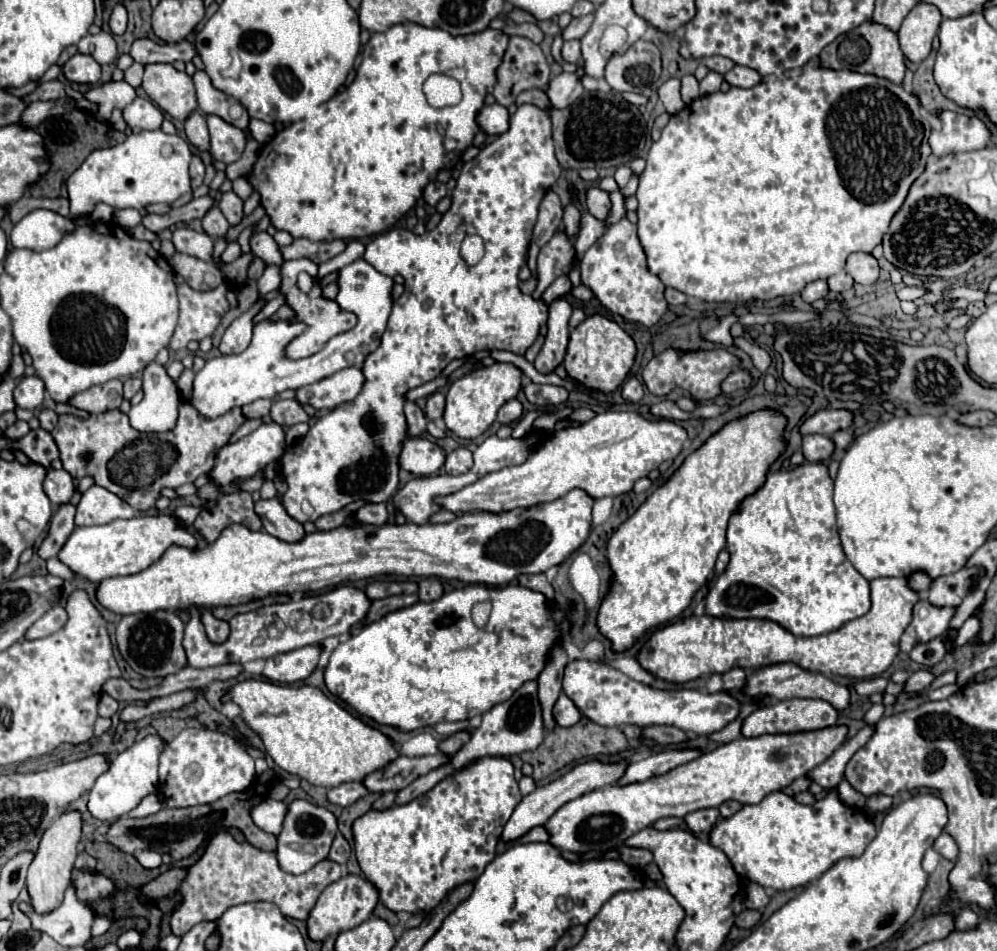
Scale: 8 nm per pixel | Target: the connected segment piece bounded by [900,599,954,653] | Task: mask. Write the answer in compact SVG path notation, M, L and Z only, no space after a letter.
M920 599L912 609L912 623L904 631L900 639L900 651L910 653L914 645L928 643L946 633L954 609L950 607L934 607L926 599Z

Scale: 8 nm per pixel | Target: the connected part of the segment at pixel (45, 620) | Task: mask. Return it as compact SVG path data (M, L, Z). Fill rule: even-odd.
M52 607L48 613L44 613L28 631L26 631L26 639L40 639L40 637L48 637L52 633L56 633L58 629L62 629L68 621L68 613L62 607Z

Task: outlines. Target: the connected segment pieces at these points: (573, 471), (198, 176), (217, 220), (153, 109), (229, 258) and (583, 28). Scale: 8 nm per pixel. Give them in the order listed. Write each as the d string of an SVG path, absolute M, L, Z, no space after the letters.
M606 411L578 427L556 429L522 463L488 473L476 483L438 499L444 509L460 513L510 511L554 501L572 489L584 489L594 499L632 491L634 481L646 477L662 461L674 459L688 439L686 429L672 419L646 419L632 411Z
M194 155L189 166L192 189L196 189L203 184L205 173L206 167L202 159L198 155Z
M212 207L202 219L202 227L204 227L204 233L208 233L212 239L218 239L228 231L230 223L226 221L226 217L220 213L218 207Z
M134 99L134 103L130 103L124 109L124 119L130 127L138 127L138 129L160 129L164 115L160 111L158 105L154 105L148 99Z
M230 243L226 249L224 249L224 253L220 255L220 261L216 263L216 267L220 269L222 265L226 265L226 263L232 263L234 259L238 259L240 257L240 245L238 243Z
M584 15L584 17L574 17L572 21L570 21L570 25L566 27L566 29L562 29L560 31L560 35L562 35L562 39L564 41L568 41L568 39L580 39L580 37L584 37L586 35L586 31L590 29L590 25L592 25L592 15Z

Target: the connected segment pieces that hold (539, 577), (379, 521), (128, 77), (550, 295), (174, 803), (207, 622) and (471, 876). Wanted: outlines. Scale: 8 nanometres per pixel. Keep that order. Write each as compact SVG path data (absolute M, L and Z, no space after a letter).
M544 573L520 575L520 577L518 577L518 583L520 583L522 587L530 587L530 589L534 589L534 591L544 593L548 599L554 599L554 589L552 589L550 583L546 581L546 575L544 575Z
M370 503L370 505L364 505L362 509L356 511L356 519L360 523L380 527L380 525L386 525L390 521L390 515L386 509L386 503Z
M132 63L126 71L124 71L124 81L126 83L132 83L134 87L138 87L142 83L142 73L144 73L144 67L140 63Z
M562 275L558 277L543 293L541 299L550 304L558 297L567 295L572 288L572 284L568 279L569 277L567 275Z
M184 729L176 739L166 743L160 755L160 783L158 791L166 807L194 807L208 805L218 801L228 793L242 793L256 781L254 759L246 753L246 749L232 737L220 731L210 729Z
M204 611L202 613L202 623L204 623L204 629L206 629L206 635L212 643L224 643L230 635L230 627L226 621L220 621L220 619L214 619L212 613Z
M482 757L470 767L448 775L422 797L386 811L368 811L354 821L356 859L364 877L378 889L380 901L394 913L430 913L458 885L476 881L484 867L496 857L496 845L514 807L522 799L514 779L514 767L506 757Z

